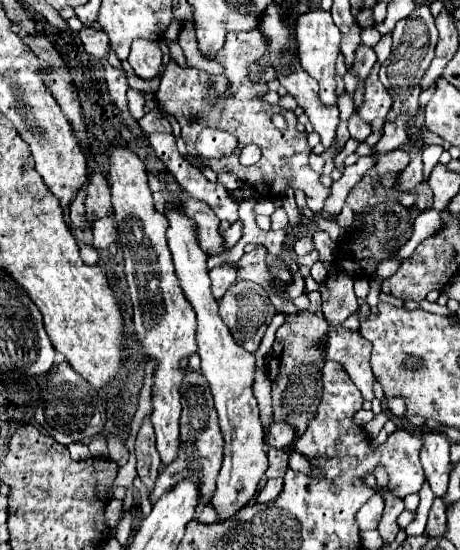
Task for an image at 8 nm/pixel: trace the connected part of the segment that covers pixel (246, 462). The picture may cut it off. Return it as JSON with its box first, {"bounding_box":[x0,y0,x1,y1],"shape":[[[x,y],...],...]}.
{"bounding_box":[166,207,268,523],"shape":[[[178,207],[168,211],[168,221],[170,221],[170,227],[166,231],[168,247],[172,251],[180,287],[196,311],[196,319],[198,319],[196,345],[198,345],[198,355],[202,359],[200,367],[204,377],[210,383],[210,391],[214,395],[214,403],[220,419],[220,429],[224,435],[224,461],[222,461],[220,475],[216,479],[216,491],[210,501],[210,505],[216,509],[218,523],[220,523],[236,515],[244,505],[248,505],[248,501],[256,495],[258,483],[268,467],[258,403],[252,393],[254,355],[244,351],[244,347],[236,345],[236,341],[228,333],[228,327],[218,315],[218,301],[212,297],[210,277],[206,269],[208,255],[196,243],[194,223],[186,215],[180,215]]]}

